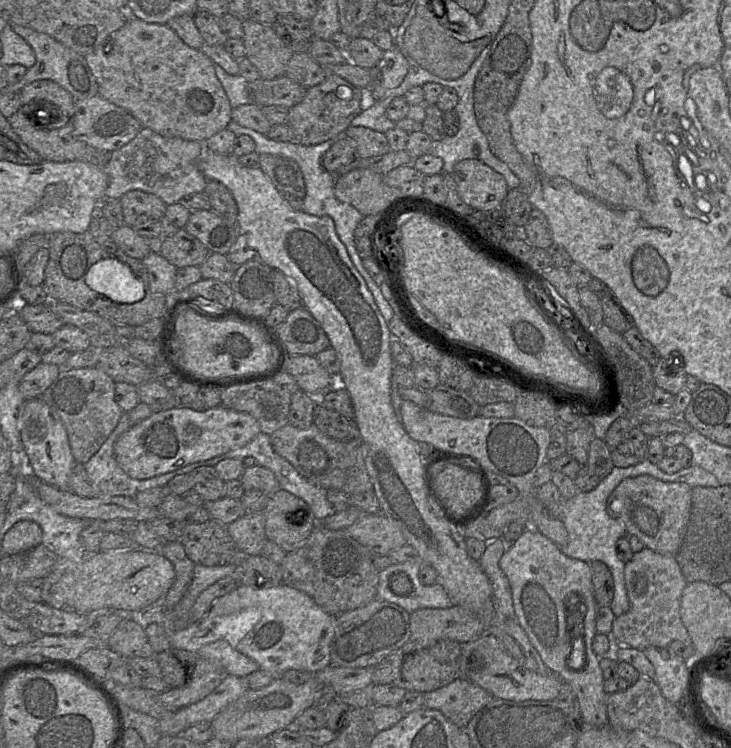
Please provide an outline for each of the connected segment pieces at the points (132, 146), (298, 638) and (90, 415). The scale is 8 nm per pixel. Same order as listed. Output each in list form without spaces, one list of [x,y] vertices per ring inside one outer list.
[[[142,128],[130,142],[110,153],[109,161],[103,168],[108,176],[104,199],[120,199],[131,190],[140,190],[156,195],[166,205],[172,205],[179,203],[185,196],[204,192],[208,180],[200,171],[199,159],[205,150],[204,142],[164,137],[148,128]]]
[[[286,584],[271,588],[238,585],[220,597],[210,612],[199,621],[193,628],[190,622],[171,632],[171,647],[191,651],[198,657],[214,659],[225,668],[228,675],[245,678],[258,669],[276,676],[289,669],[316,673],[330,665],[334,616],[324,611],[308,594]]]
[[[98,367],[62,370],[42,400],[60,417],[76,463],[85,464],[117,426],[124,411],[115,401],[116,382]]]

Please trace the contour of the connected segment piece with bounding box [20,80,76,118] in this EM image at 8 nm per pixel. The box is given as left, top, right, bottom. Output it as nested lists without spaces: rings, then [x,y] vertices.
[[[38,80],[20,91],[22,105],[34,100],[47,100],[57,105],[67,118],[73,118],[75,114],[75,99],[61,86],[50,80]]]

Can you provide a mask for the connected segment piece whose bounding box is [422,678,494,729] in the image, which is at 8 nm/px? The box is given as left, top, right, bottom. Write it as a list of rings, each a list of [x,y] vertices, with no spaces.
[[[462,678],[422,694],[424,707],[440,711],[454,725],[463,729],[479,710],[494,699],[484,688]]]

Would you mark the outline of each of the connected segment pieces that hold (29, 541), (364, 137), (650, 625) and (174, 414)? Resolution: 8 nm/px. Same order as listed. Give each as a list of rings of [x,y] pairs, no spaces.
[[[17,521],[3,536],[1,546],[4,555],[28,551],[42,541],[42,529],[34,521]]]
[[[349,126],[344,136],[352,143],[357,158],[380,156],[390,151],[384,133],[363,126]]]
[[[644,547],[641,551],[634,553],[632,558],[625,563],[624,578],[630,608],[626,613],[614,619],[611,629],[611,634],[619,645],[644,650],[647,647],[664,649],[673,641],[692,644],[680,616],[681,597],[688,583],[674,555],[660,554]]]
[[[223,405],[205,411],[190,406],[172,407],[154,412],[122,433],[114,444],[114,455],[127,475],[149,479],[238,449],[259,432],[259,424],[253,416]]]

